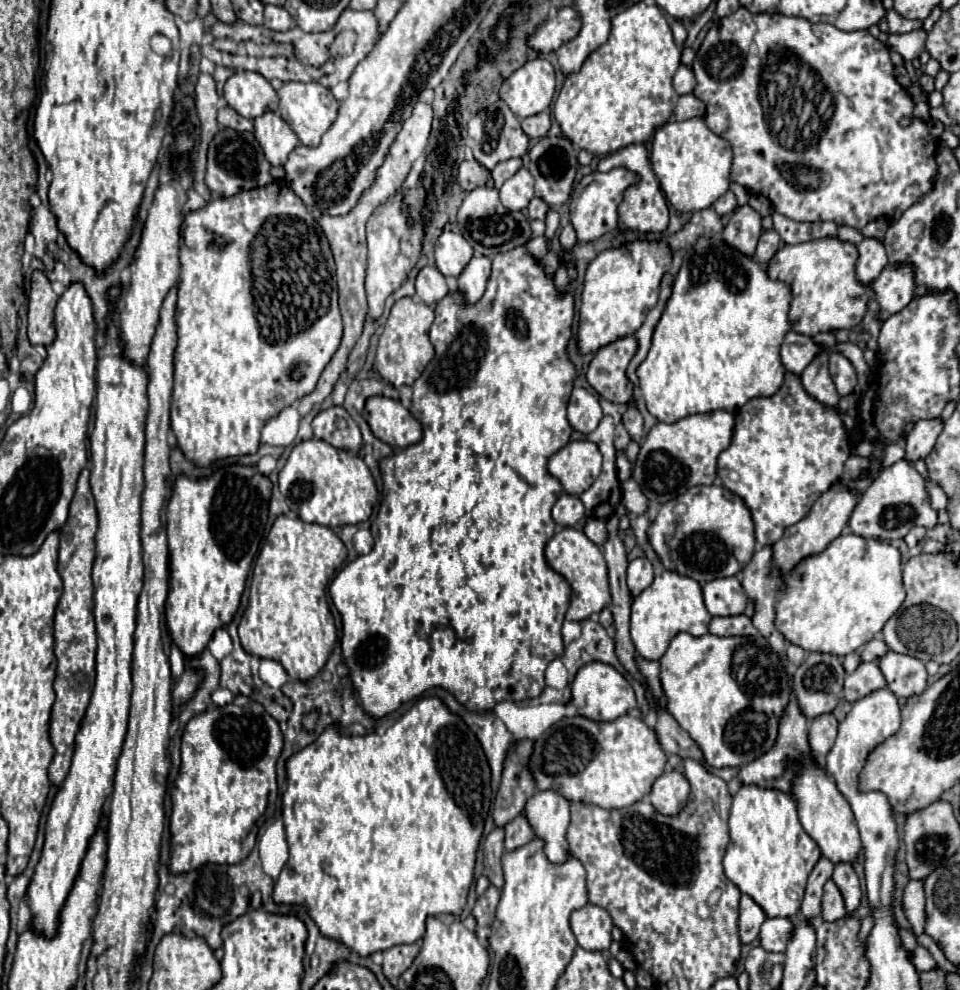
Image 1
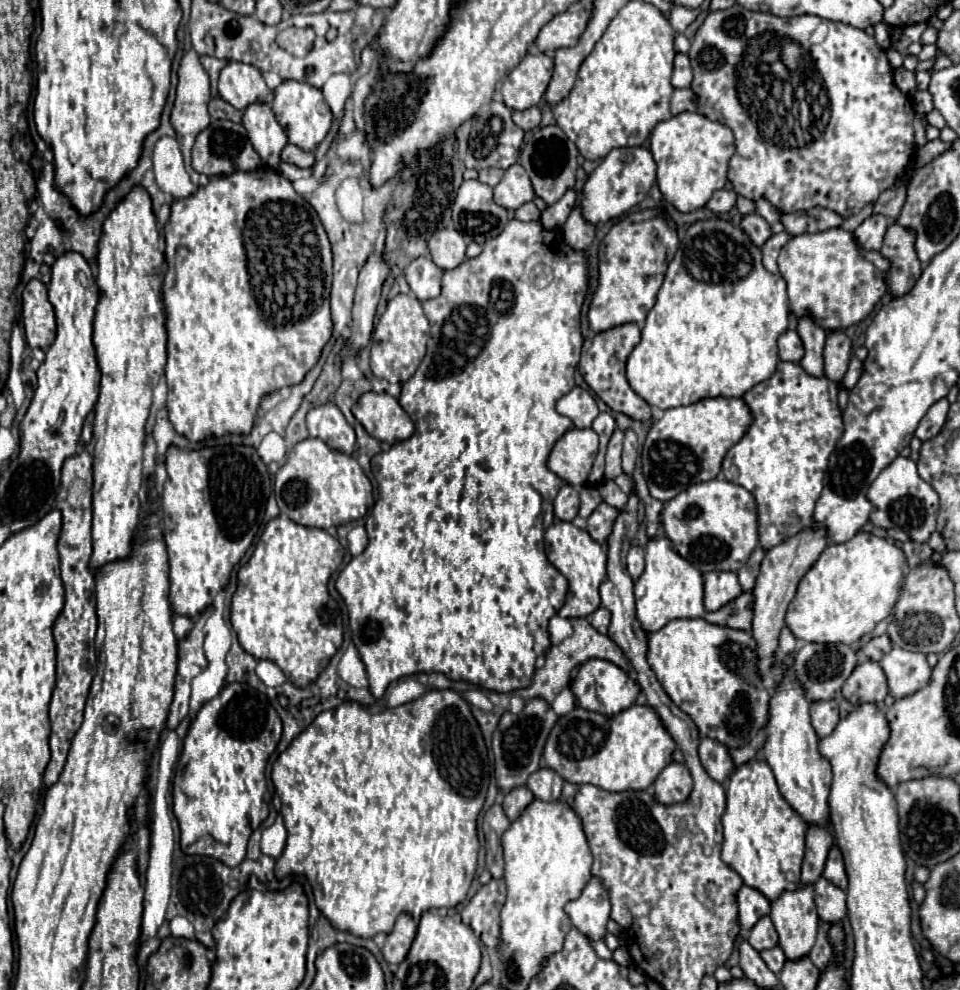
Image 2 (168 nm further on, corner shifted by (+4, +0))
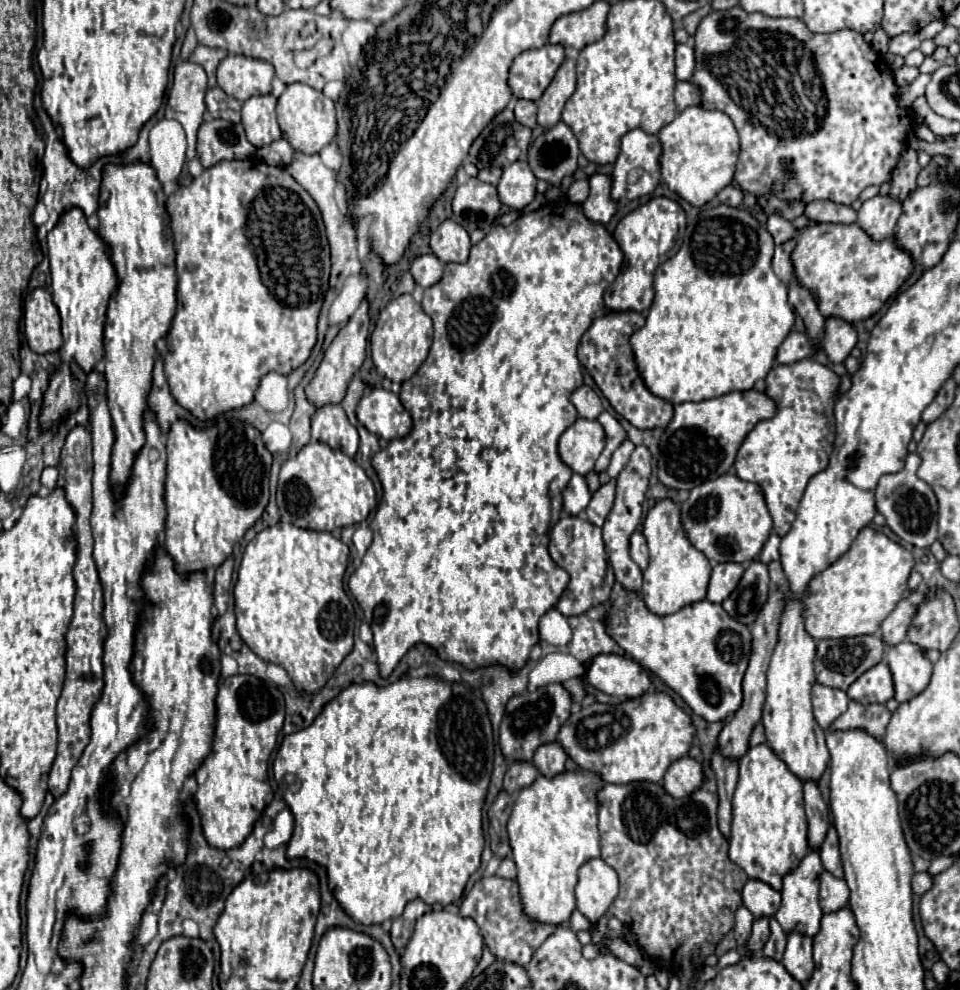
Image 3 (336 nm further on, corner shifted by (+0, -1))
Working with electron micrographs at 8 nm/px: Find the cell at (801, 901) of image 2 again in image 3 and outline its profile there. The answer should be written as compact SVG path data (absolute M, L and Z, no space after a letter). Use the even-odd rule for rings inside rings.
M809 851L801 865L785 875L783 889L781 889L781 907L775 913L775 919L785 929L785 933L805 933L805 937L815 937L819 933L819 921L823 917L819 907L819 877L823 873L819 851Z

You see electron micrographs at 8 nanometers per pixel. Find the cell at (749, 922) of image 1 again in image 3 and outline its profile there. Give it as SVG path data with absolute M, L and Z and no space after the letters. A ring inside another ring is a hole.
M749 879L743 887L743 905L755 917L773 917L781 905L781 895L763 881Z

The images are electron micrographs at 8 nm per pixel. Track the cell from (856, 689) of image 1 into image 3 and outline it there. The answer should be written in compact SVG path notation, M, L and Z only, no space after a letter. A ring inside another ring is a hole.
M885 661L877 663L873 669L869 669L869 673L863 673L847 689L847 695L863 705L887 703L893 697L893 681L889 673L889 665L885 665Z

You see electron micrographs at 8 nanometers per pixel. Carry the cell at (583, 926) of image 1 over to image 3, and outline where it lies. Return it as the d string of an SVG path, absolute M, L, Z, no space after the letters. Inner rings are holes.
M591 859L579 869L579 883L575 887L577 909L589 919L591 925L597 925L609 911L617 893L617 873L603 859Z

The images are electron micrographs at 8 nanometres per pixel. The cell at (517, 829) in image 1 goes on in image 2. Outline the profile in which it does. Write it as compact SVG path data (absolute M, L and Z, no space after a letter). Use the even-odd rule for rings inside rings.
M517 786L501 798L501 806L505 808L505 814L509 816L509 820L515 820L521 814L521 808L525 808L531 800L533 800L531 790L527 786Z

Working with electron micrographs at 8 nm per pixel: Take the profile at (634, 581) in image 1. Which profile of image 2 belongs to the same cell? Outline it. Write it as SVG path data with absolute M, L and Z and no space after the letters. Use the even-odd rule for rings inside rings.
M631 546L629 554L627 554L627 570L633 576L633 580L637 580L637 576L641 576L645 568L645 550L641 546Z

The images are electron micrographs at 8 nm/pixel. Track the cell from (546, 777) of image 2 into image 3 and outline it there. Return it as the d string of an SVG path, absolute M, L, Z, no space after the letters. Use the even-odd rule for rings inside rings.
M555 741L549 745L541 745L533 757L533 765L537 765L537 771L543 777L557 777L559 773L563 773L565 761L567 761L567 755Z

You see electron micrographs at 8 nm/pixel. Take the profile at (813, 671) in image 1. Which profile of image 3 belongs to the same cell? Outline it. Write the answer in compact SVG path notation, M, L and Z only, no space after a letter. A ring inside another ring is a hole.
M861 635L861 637L849 637L843 641L831 641L823 639L817 643L817 657L815 657L815 673L817 683L825 687L835 687L841 691L847 691L847 687L861 677L867 669L877 665L883 659L883 647L885 643L877 635Z

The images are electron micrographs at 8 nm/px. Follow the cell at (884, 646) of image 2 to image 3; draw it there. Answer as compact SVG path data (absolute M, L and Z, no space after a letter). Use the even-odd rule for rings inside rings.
M913 591L907 597L903 597L899 601L899 605L895 607L895 611L883 621L881 625L881 639L885 641L887 647L893 647L897 643L901 643L905 639L907 627L911 623L911 617L917 609L917 605L925 599L925 595L921 591Z

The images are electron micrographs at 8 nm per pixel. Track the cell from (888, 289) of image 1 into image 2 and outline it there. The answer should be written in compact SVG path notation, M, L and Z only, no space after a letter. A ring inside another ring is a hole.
M897 222L887 228L881 254L891 260L887 284L893 296L903 296L905 292L909 292L909 288L913 288L923 272L923 266L915 252L915 238L915 230L903 228Z

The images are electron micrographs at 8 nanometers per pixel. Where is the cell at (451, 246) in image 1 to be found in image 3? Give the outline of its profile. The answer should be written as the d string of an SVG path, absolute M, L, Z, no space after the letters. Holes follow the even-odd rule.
M447 219L431 235L431 249L441 263L461 263L469 257L471 241L461 225Z

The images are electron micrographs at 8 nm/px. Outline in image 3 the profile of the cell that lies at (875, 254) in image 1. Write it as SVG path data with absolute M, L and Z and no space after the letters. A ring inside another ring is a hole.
M873 197L863 203L863 207L857 213L857 225L873 237L873 241L885 241L891 239L895 233L897 219L901 215L901 203L887 197Z

